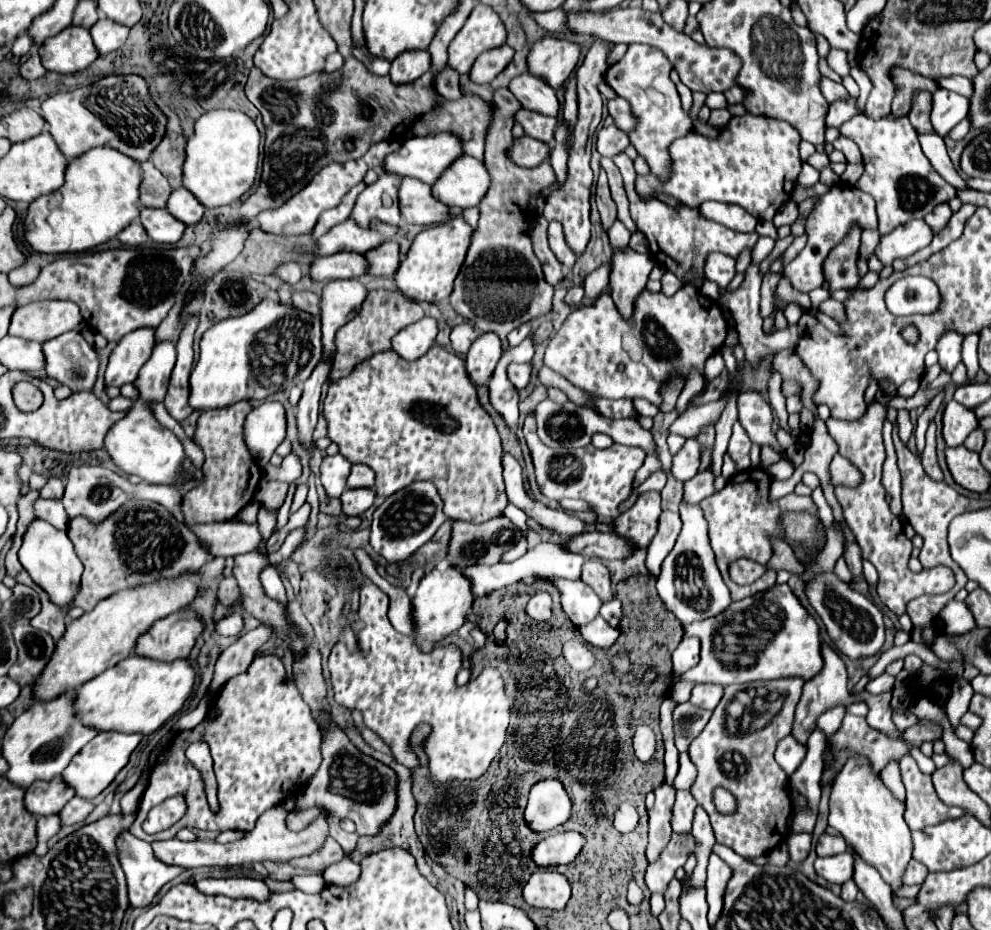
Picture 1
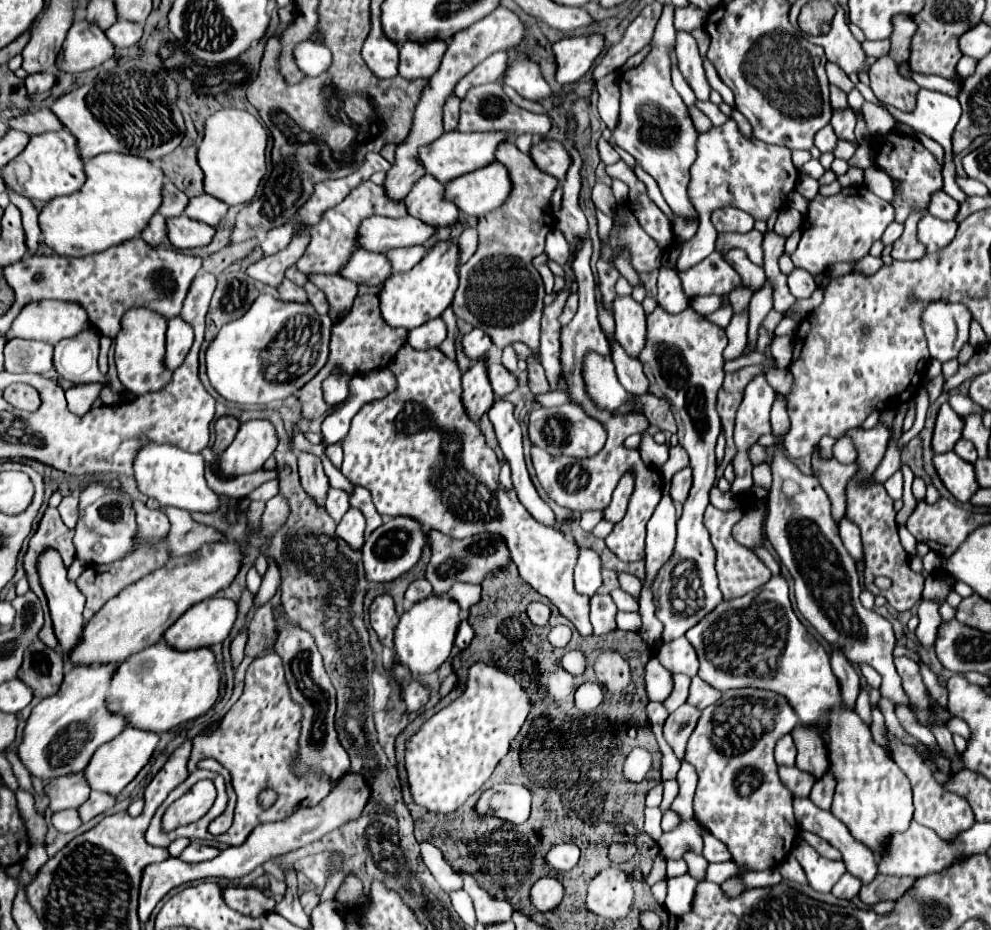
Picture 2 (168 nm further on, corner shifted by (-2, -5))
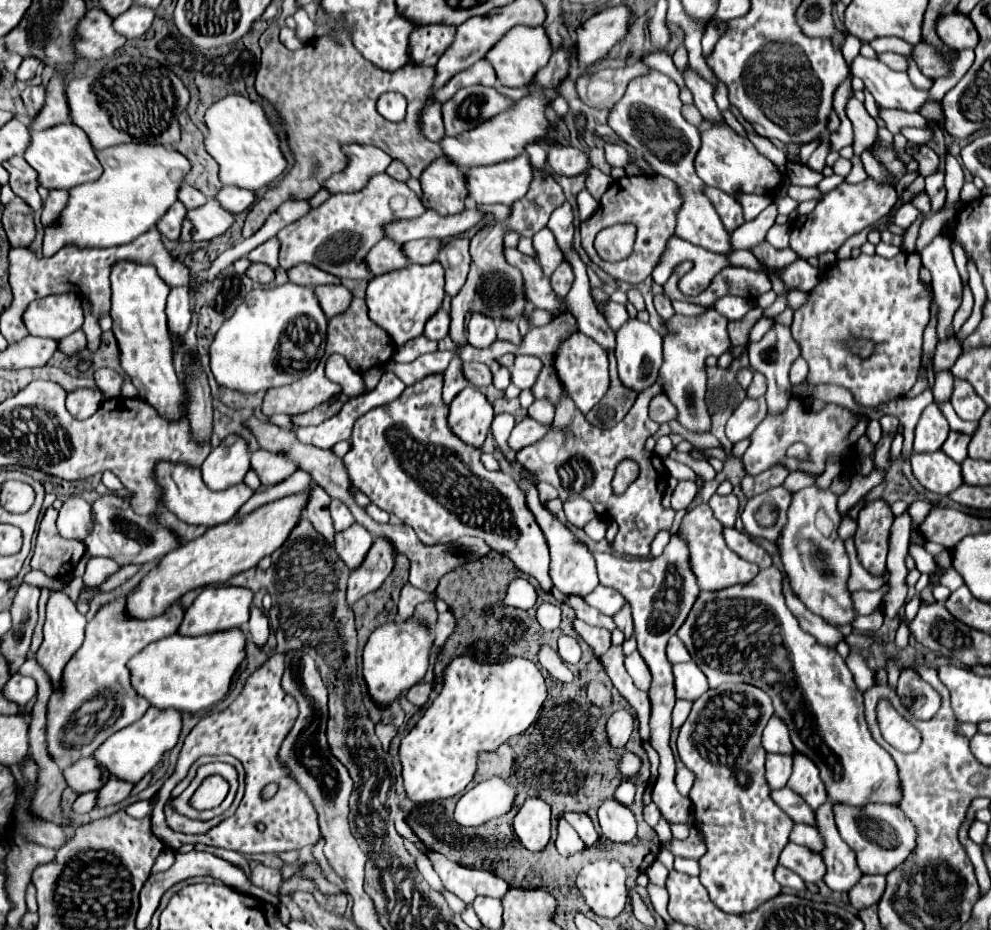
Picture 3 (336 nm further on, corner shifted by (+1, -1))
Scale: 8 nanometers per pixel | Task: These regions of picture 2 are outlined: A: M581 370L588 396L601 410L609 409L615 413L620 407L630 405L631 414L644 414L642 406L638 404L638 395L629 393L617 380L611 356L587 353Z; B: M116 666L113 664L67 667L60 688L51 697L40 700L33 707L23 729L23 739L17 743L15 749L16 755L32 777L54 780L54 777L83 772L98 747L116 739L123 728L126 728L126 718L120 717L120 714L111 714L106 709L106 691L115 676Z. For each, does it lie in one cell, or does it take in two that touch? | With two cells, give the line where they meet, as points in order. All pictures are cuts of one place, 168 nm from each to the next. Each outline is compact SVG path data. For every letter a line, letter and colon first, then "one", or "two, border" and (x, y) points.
A: one
B: one

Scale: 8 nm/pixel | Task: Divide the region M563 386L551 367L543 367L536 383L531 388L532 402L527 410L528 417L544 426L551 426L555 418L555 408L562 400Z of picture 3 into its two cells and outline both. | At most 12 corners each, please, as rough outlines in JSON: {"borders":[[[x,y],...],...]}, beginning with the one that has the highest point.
{"borders":[[[543,367],[531,388],[532,399],[557,408],[563,386],[551,367]],[[547,398],[532,399],[528,417],[551,426],[555,408]]]}

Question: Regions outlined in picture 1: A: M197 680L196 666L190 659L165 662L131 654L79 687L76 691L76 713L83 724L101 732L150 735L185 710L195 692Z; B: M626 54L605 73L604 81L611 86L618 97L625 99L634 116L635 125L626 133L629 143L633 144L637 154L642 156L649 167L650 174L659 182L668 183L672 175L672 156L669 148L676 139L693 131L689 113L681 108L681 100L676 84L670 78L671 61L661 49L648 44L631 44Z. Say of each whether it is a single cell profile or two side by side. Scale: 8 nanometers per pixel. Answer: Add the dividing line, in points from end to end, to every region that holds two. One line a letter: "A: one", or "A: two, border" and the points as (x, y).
A: one
B: one

